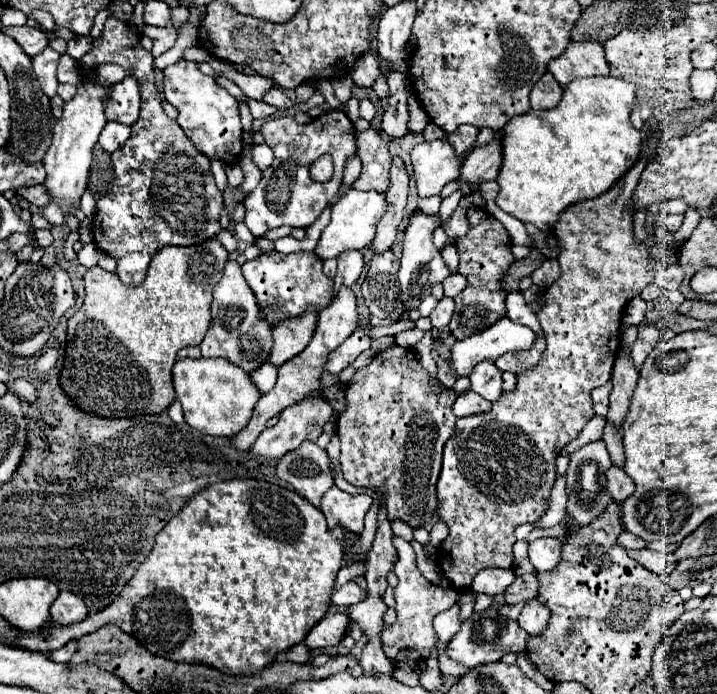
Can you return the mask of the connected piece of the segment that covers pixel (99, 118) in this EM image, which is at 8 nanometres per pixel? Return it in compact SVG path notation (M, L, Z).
M80 84L76 96L64 104L64 112L52 130L52 144L44 156L46 168L46 188L54 202L60 204L64 214L72 214L74 208L80 204L80 196L86 190L88 170L92 162L92 148L98 142L102 128L106 126L106 98L110 88L100 84Z

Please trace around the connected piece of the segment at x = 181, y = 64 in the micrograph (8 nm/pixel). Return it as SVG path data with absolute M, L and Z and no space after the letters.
M178 60L164 70L164 98L178 110L178 124L194 148L210 160L238 164L242 152L242 124L238 100L230 96L212 76L200 72L196 62Z

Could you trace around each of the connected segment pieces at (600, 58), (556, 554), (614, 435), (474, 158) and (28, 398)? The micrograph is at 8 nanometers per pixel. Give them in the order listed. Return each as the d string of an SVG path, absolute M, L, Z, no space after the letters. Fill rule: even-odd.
M570 42L568 50L548 64L548 72L556 78L560 88L566 88L572 78L580 76L608 76L610 68L604 58L604 46L594 42Z
M540 538L536 542L530 542L528 548L528 556L532 566L540 572L540 570L552 570L556 566L556 562L560 562L560 550L562 544L566 542L564 538Z
M606 424L606 430L604 430L604 438L606 442L606 448L610 452L610 458L612 458L612 464L614 466L620 466L624 468L624 450L622 450L622 436L618 434L616 428L612 428L610 424Z
M496 132L488 144L474 148L474 152L464 160L460 180L472 182L472 188L476 190L478 182L498 178L500 162L502 162L502 132Z
M18 378L14 380L12 386L10 386L10 390L14 390L28 404L34 404L36 398L38 398L38 392L36 392L34 386L25 379Z

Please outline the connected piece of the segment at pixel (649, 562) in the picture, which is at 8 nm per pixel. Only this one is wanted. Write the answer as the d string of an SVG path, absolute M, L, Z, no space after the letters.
M650 548L630 550L628 556L634 558L638 564L642 564L644 568L656 572L658 576L668 576L668 574L672 574L672 570L676 568L676 562L678 562L674 554L662 554L662 552L658 552L658 550L650 550Z

